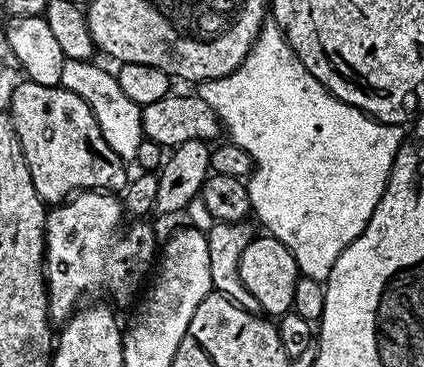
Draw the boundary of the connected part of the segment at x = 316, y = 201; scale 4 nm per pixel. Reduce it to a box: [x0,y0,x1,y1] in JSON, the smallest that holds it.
[195,22,403,282]

